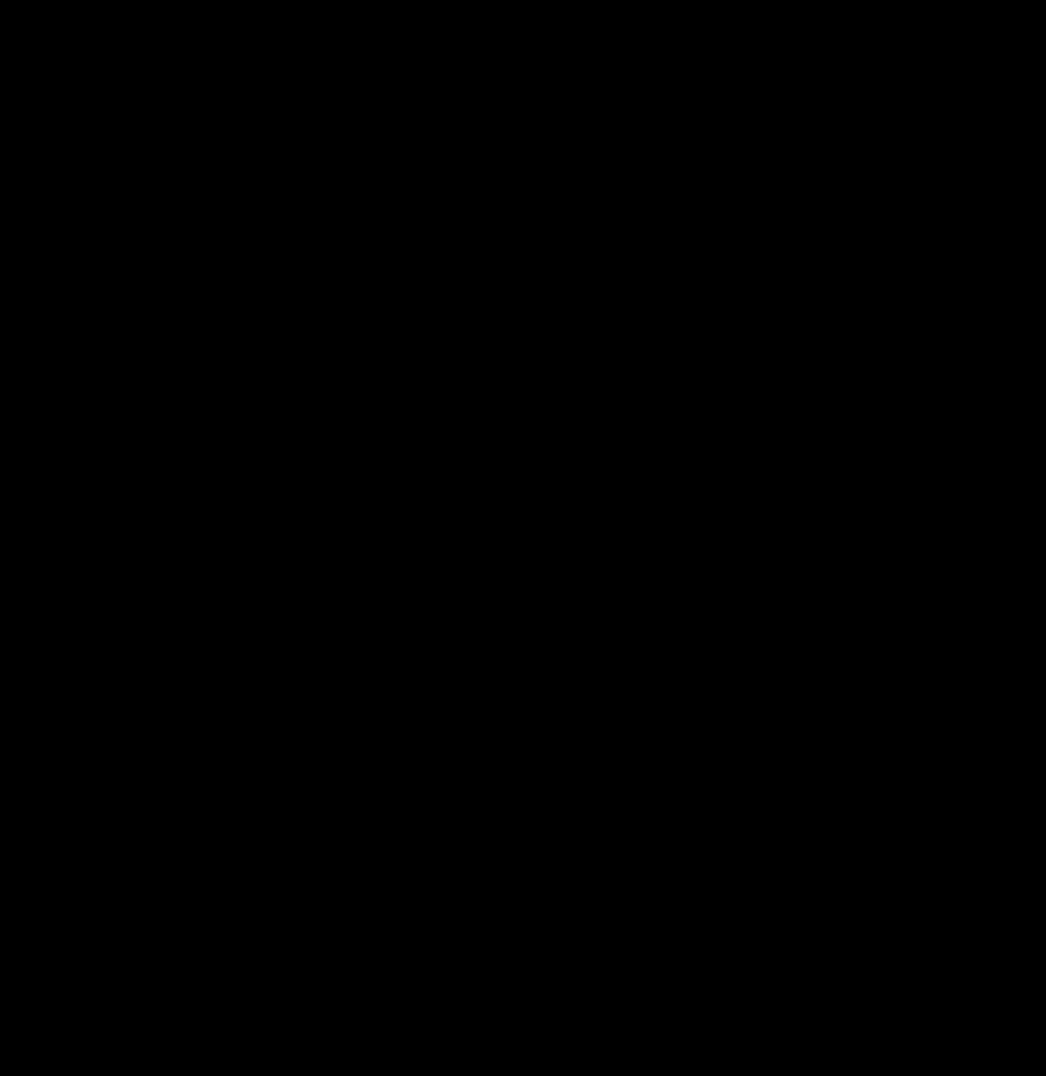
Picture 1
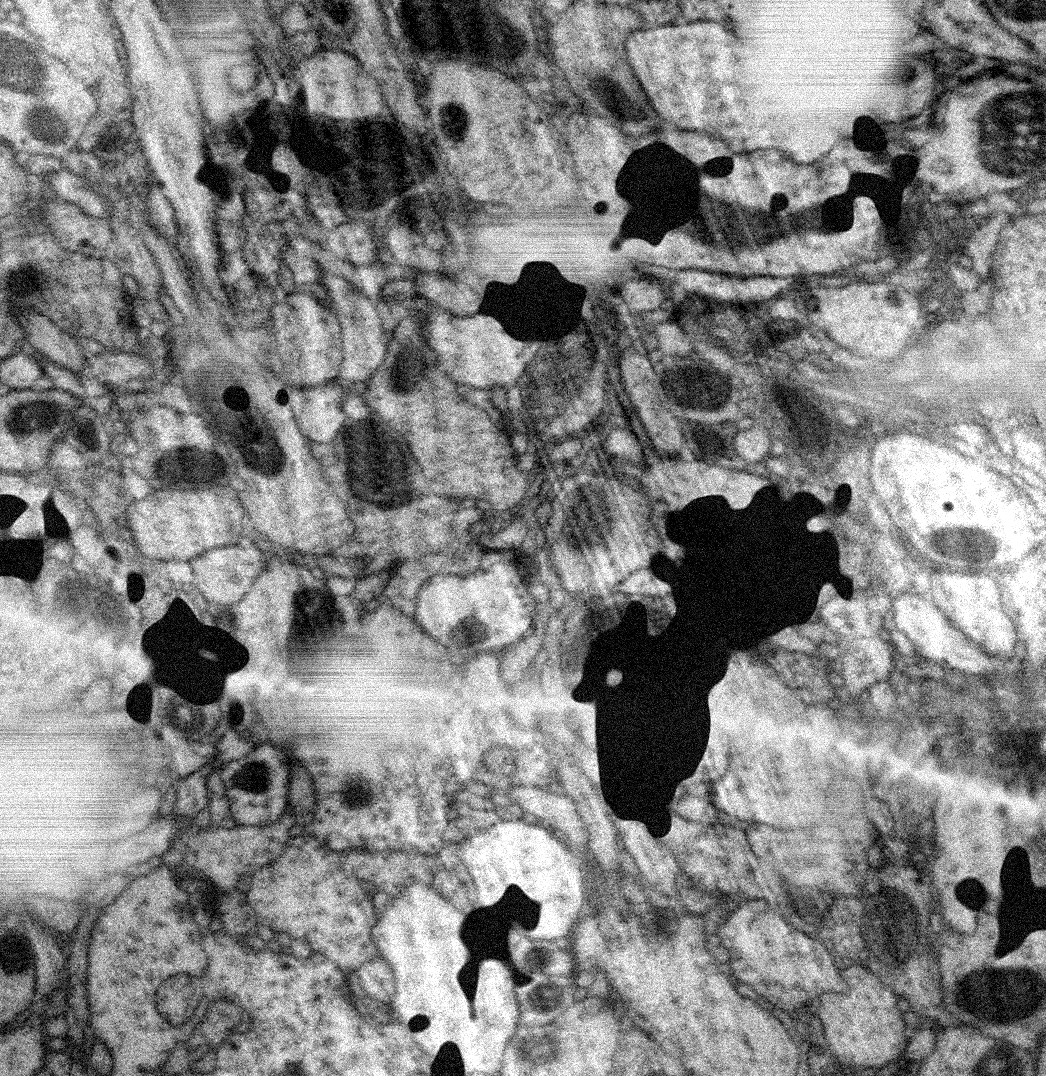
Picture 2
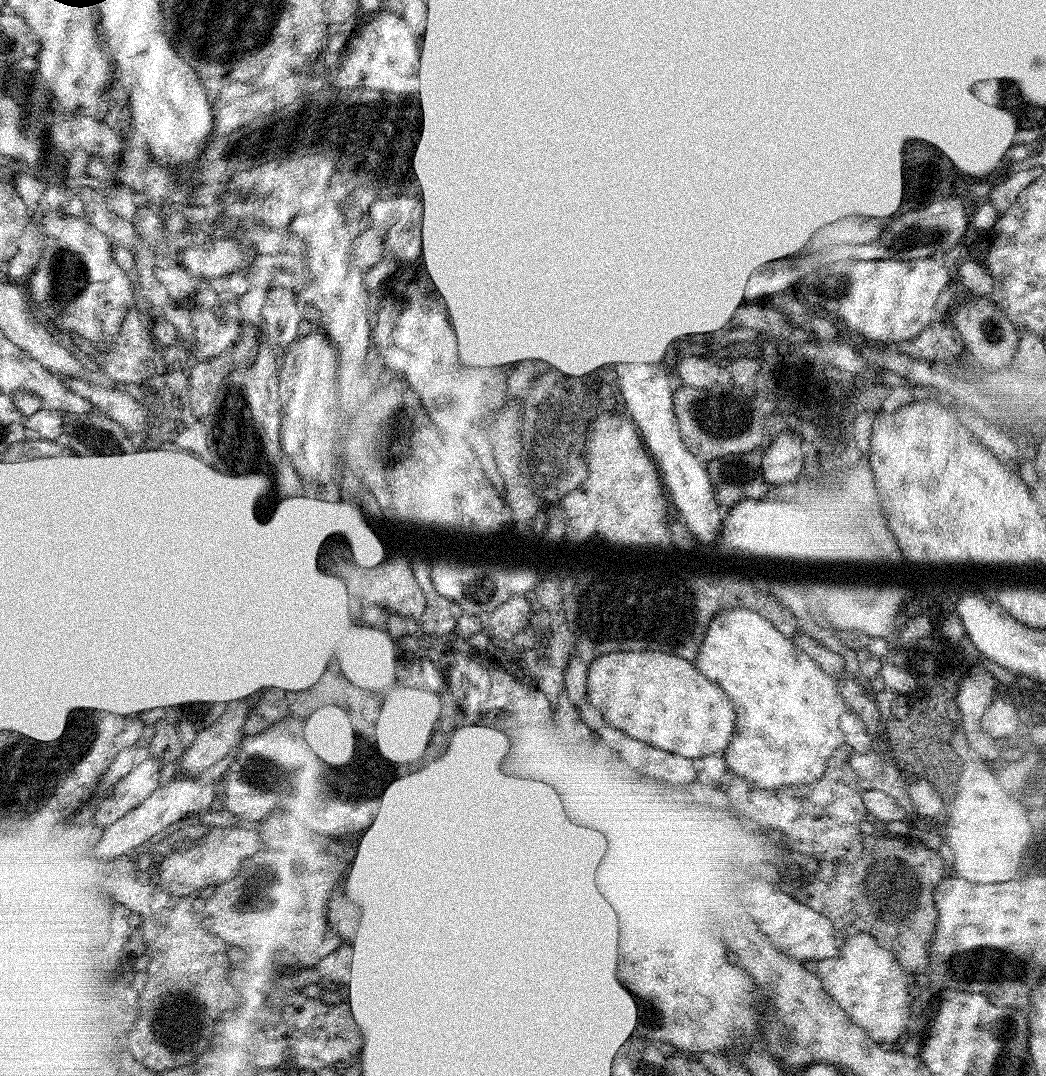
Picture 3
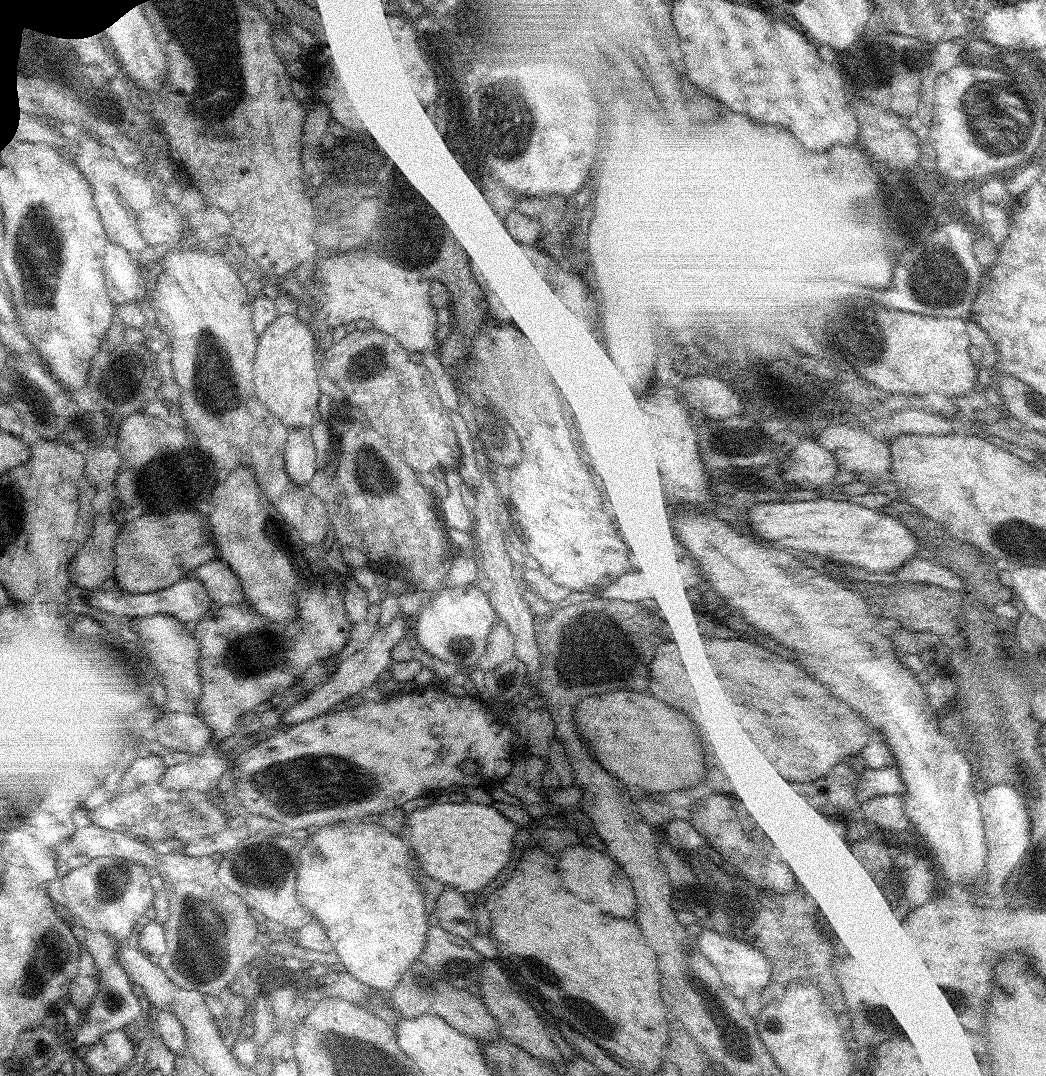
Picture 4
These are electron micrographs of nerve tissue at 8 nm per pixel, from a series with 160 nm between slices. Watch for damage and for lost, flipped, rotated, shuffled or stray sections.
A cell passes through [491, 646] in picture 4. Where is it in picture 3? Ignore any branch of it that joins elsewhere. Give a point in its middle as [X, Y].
[504, 623]

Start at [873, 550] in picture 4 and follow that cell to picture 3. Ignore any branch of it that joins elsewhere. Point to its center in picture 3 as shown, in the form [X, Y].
[756, 546]

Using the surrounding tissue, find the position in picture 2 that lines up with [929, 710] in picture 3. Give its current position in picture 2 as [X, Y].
[882, 713]

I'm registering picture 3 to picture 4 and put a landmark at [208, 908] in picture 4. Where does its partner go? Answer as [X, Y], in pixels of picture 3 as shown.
[190, 963]

